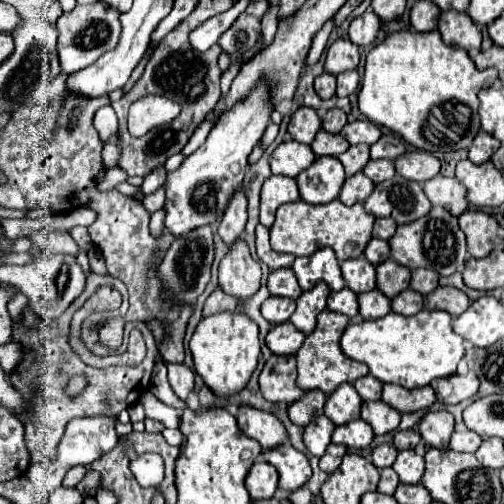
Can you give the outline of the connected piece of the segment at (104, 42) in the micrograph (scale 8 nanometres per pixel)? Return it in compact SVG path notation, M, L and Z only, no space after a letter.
M102 1L92 5L76 5L74 11L64 13L58 19L58 55L64 73L76 73L88 65L92 65L100 55L112 51L120 39L120 19L118 11L110 11L110 7L102 7Z

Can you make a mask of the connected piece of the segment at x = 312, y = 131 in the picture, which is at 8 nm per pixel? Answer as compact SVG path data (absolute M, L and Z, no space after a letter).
M300 107L288 123L288 133L292 135L292 139L306 145L314 141L318 129L320 129L320 117L312 107Z

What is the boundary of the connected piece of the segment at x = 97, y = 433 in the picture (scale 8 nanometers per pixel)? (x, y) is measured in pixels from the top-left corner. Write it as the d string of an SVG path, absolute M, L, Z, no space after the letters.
M90 417L90 419L70 421L70 427L66 427L66 435L62 437L62 441L58 445L58 455L48 467L48 475L46 475L48 479L46 479L46 485L42 485L42 493L50 495L56 487L60 487L62 479L70 467L90 465L96 459L100 459L102 455L106 455L108 451L112 451L114 445L118 443L118 435L114 431L114 421L116 419L112 419L112 417Z

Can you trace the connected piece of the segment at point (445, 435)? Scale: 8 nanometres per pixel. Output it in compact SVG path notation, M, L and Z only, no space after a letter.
M428 411L418 423L418 431L430 447L448 449L454 431L454 417L448 411Z

